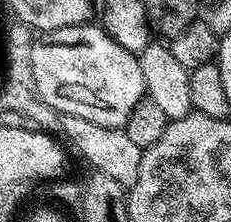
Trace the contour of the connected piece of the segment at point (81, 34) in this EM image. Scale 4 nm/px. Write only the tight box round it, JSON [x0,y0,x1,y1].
[33,23,146,128]

